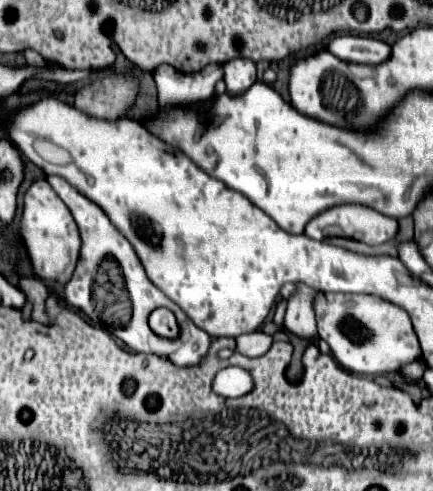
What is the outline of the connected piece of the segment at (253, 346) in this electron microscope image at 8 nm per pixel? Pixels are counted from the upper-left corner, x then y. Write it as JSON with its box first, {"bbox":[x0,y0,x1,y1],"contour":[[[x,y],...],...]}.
{"bbox":[235,330,273,358],"contour":[[[257,330],[257,332],[251,332],[251,334],[237,336],[235,342],[237,342],[237,350],[241,354],[255,358],[255,356],[263,356],[269,350],[269,346],[273,342],[273,336]]]}

